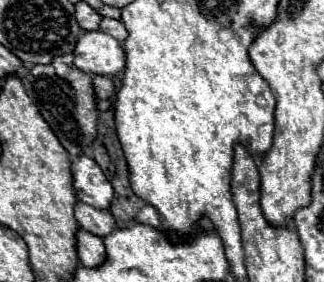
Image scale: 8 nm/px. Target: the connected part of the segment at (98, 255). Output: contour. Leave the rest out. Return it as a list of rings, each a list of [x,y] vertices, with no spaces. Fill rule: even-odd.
[[[77,230],[77,256],[83,266],[99,266],[105,258],[103,240],[85,230]]]

